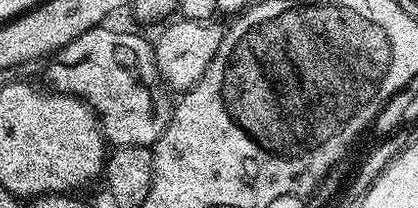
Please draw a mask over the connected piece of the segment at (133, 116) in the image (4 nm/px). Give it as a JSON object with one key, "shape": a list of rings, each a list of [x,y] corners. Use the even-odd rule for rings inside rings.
{"shape":[[[97,27],[86,31],[78,35],[78,39],[66,43],[66,47],[62,47],[54,54],[47,62],[47,65],[49,64],[49,83],[47,84],[55,92],[69,93],[71,97],[78,97],[81,101],[85,101],[99,117],[105,138],[113,146],[147,145],[151,147],[160,138],[162,131],[166,131],[174,108],[173,98],[168,98],[169,90],[160,78],[156,50],[151,40],[147,41],[136,33],[123,33],[120,29],[108,28]]]}

